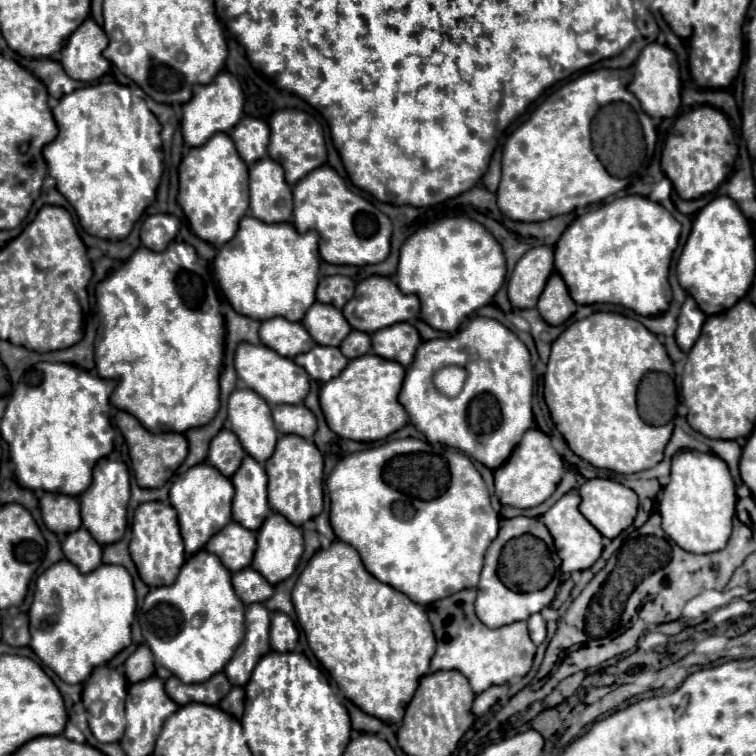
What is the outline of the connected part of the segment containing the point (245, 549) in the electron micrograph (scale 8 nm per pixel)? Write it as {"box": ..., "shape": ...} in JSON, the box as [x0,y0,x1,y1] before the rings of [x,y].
{"box":[206,522,256,572],"shape":[[[238,522],[226,524],[226,528],[216,532],[206,544],[206,550],[216,554],[230,572],[238,572],[250,566],[254,548],[256,548],[256,532],[242,528],[242,524]]]}

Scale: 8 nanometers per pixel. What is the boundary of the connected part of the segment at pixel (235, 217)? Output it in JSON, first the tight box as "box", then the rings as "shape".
{"box":[178,132,248,246],"shape":[[[218,132],[218,136],[212,136],[206,144],[202,144],[202,148],[190,148],[190,152],[182,158],[178,166],[178,186],[178,206],[184,210],[190,228],[196,232],[198,238],[214,246],[222,246],[226,244],[226,240],[234,238],[240,218],[248,212],[248,168],[238,156],[234,142],[228,134]]]}

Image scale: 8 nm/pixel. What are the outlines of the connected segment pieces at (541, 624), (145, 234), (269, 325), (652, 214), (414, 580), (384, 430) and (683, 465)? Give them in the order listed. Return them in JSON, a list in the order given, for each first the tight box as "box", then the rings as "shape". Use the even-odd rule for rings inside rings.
[{"box":[526,614,546,644],"shape":[[[534,614],[526,622],[528,622],[528,632],[530,632],[532,642],[542,644],[544,638],[546,638],[546,622],[544,622],[544,618],[540,614]]]},{"box":[140,213,179,252],"shape":[[[159,213],[144,218],[140,226],[142,245],[154,252],[166,250],[179,231],[179,220],[171,214]]]},{"box":[260,316,314,358],"shape":[[[282,316],[262,322],[260,340],[262,344],[274,348],[280,356],[286,358],[294,358],[302,352],[308,352],[314,346],[314,340],[300,322],[290,322]]]},{"box":[554,194,680,316],"shape":[[[638,194],[614,198],[610,202],[586,210],[564,230],[564,234],[554,246],[556,270],[566,280],[570,296],[574,298],[576,304],[606,302],[630,308],[642,316],[658,316],[668,310],[668,304],[672,300],[668,270],[672,252],[678,246],[678,236],[680,236],[680,222],[658,202],[652,202]]]},{"box":[326,438,501,606],"shape":[[[418,438],[388,440],[380,446],[348,454],[329,476],[326,488],[330,496],[330,524],[342,542],[358,550],[374,578],[422,606],[478,586],[482,560],[499,532],[501,517],[490,506],[486,482],[464,452]]]},{"box":[320,354,406,442],"shape":[[[366,354],[348,362],[348,366],[334,380],[326,382],[320,390],[320,406],[332,432],[340,438],[358,442],[384,440],[406,422],[406,410],[398,404],[398,392],[402,388],[404,368],[398,362],[382,360],[380,356]]]},{"box":[658,450,734,554],"shape":[[[682,450],[672,460],[670,482],[662,490],[658,512],[662,516],[664,532],[684,550],[694,554],[708,554],[722,550],[732,532],[734,518],[734,480],[724,460],[716,454],[698,450]]]}]

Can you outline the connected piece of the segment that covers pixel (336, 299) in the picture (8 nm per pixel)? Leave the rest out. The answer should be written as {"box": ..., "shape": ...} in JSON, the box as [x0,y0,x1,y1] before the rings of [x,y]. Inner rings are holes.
{"box":[316,276,354,308],"shape":[[[326,276],[320,280],[316,300],[324,304],[332,304],[334,308],[342,308],[350,296],[354,296],[354,280],[348,276]]]}

